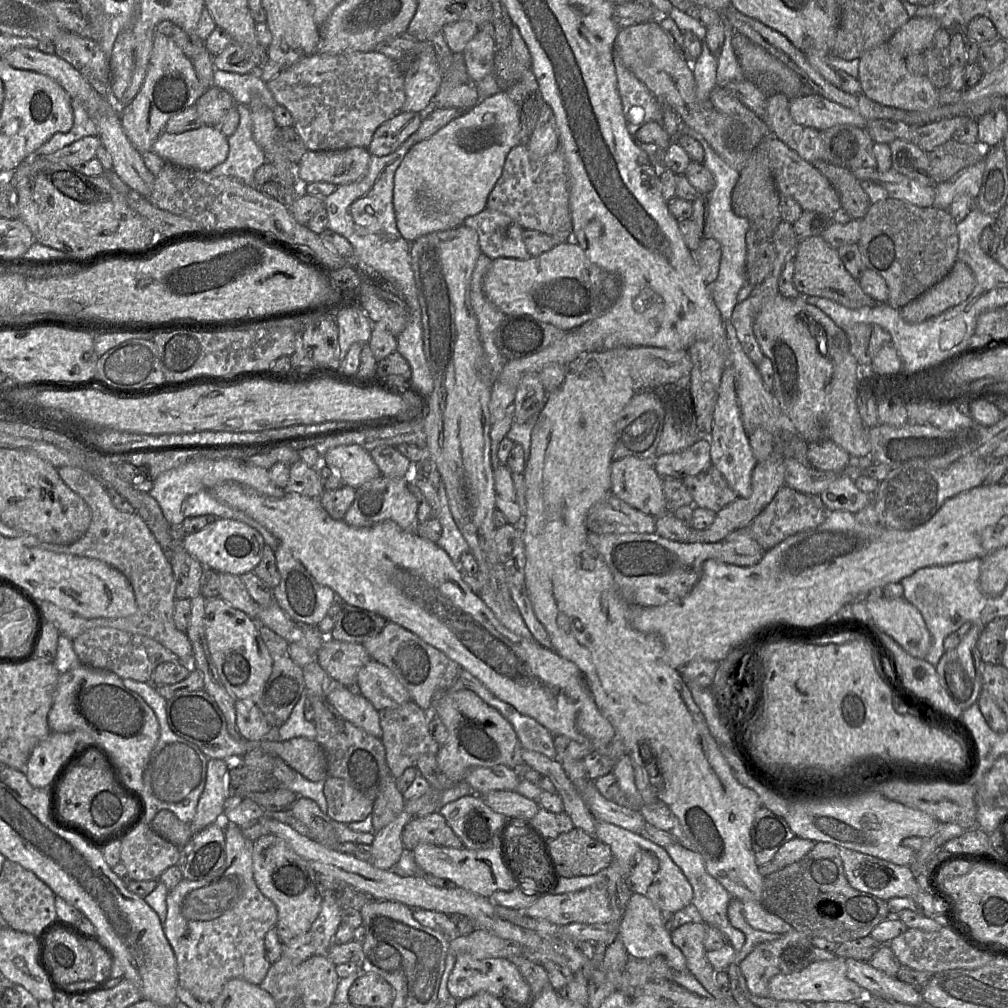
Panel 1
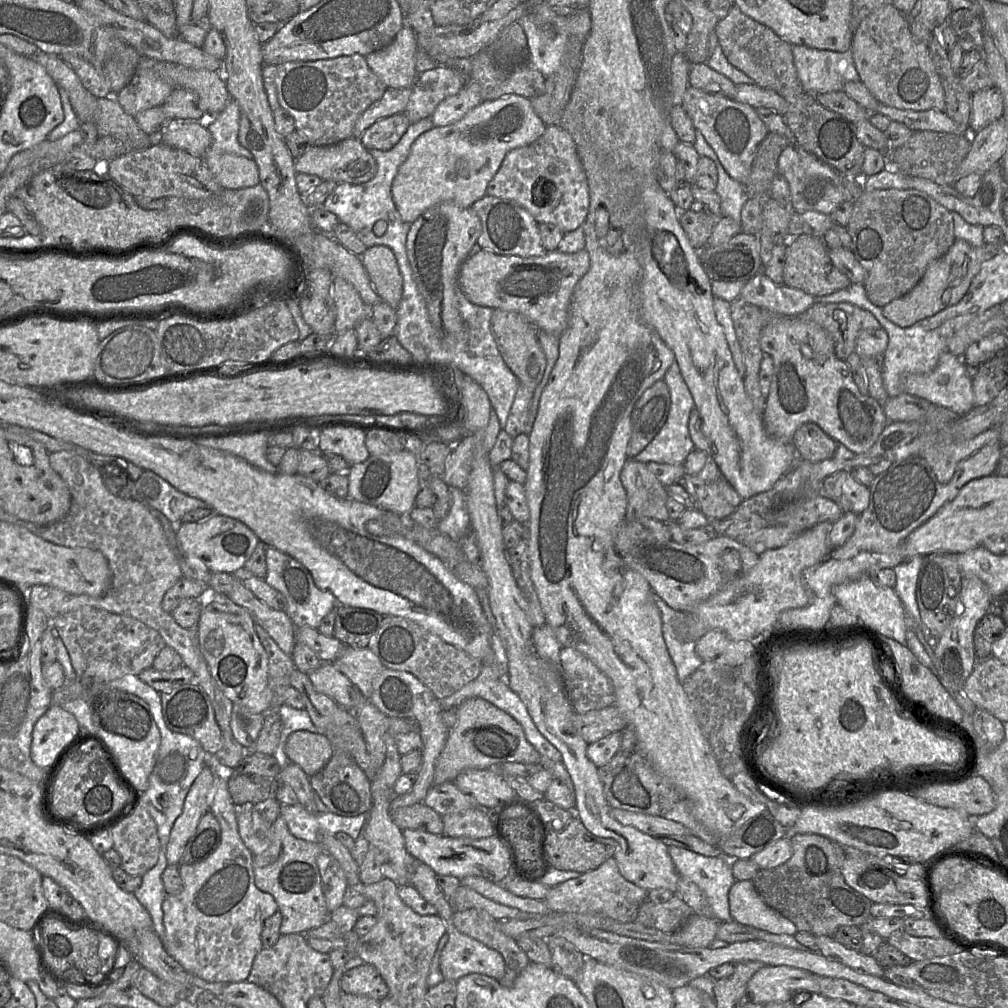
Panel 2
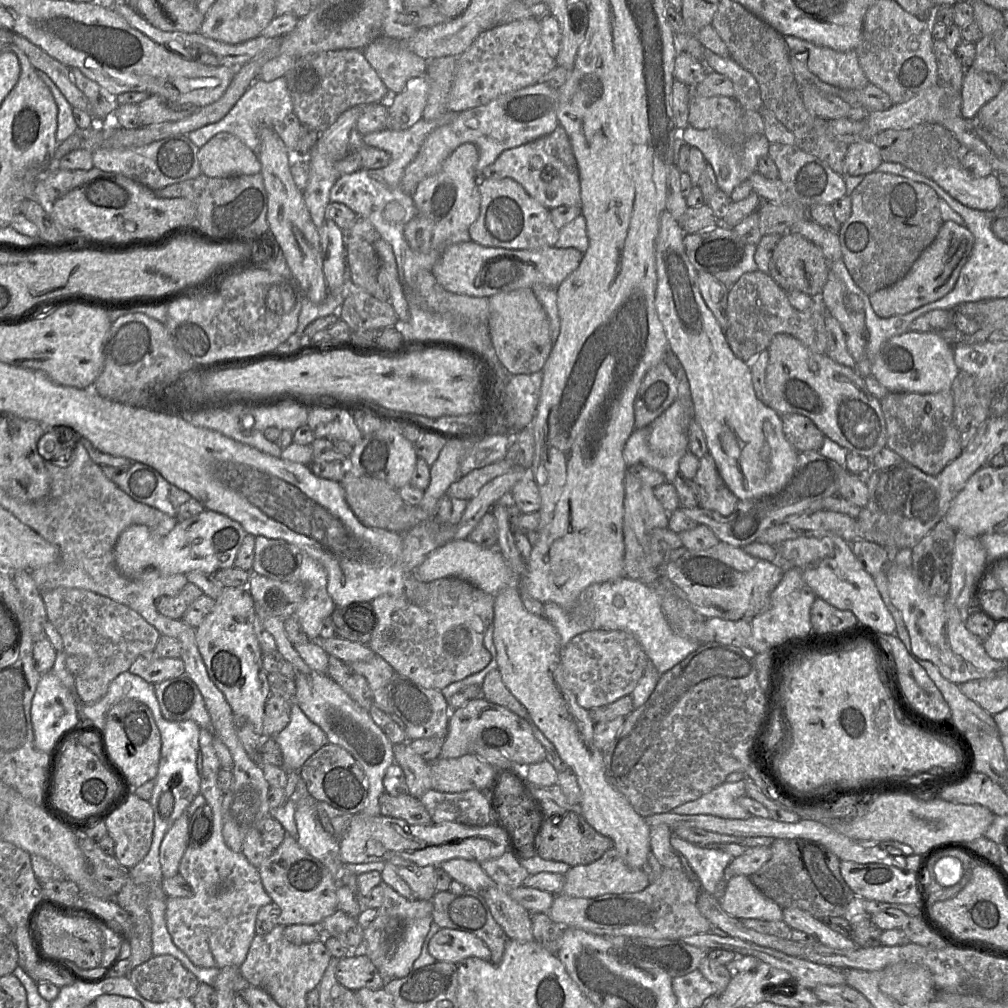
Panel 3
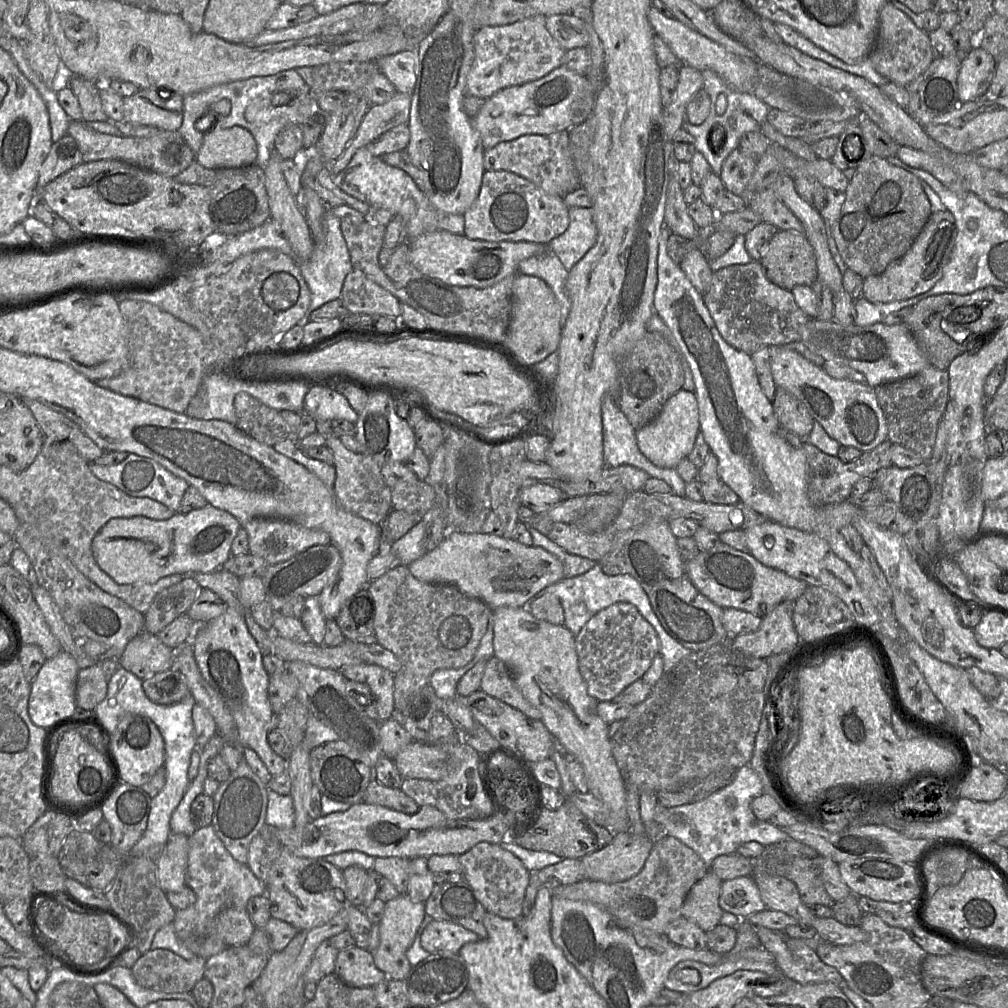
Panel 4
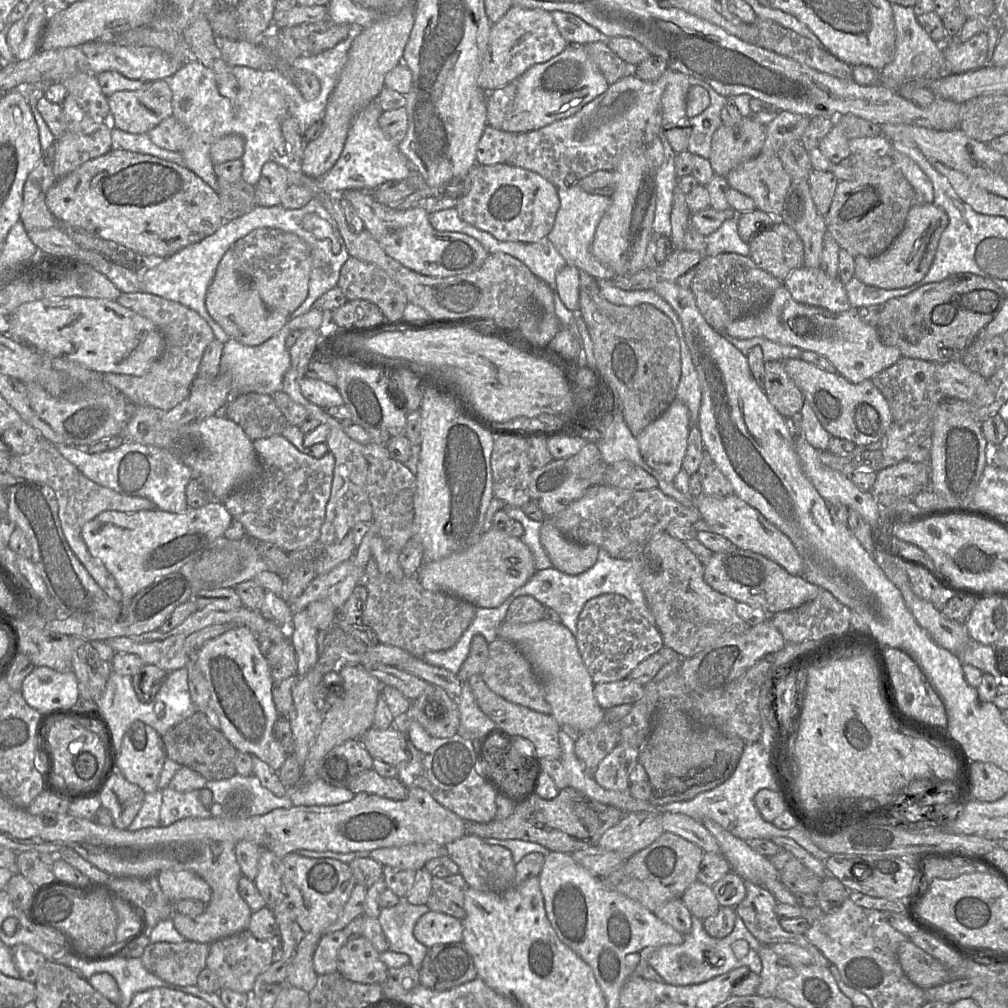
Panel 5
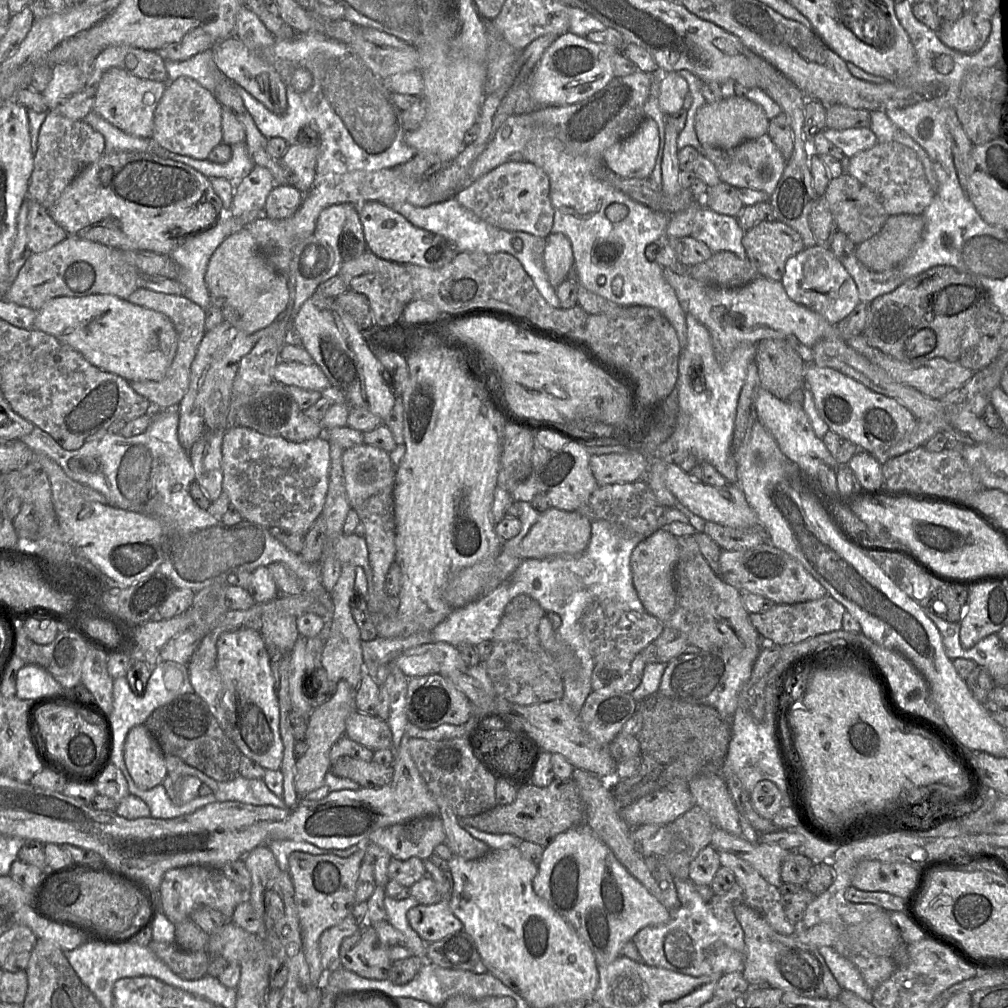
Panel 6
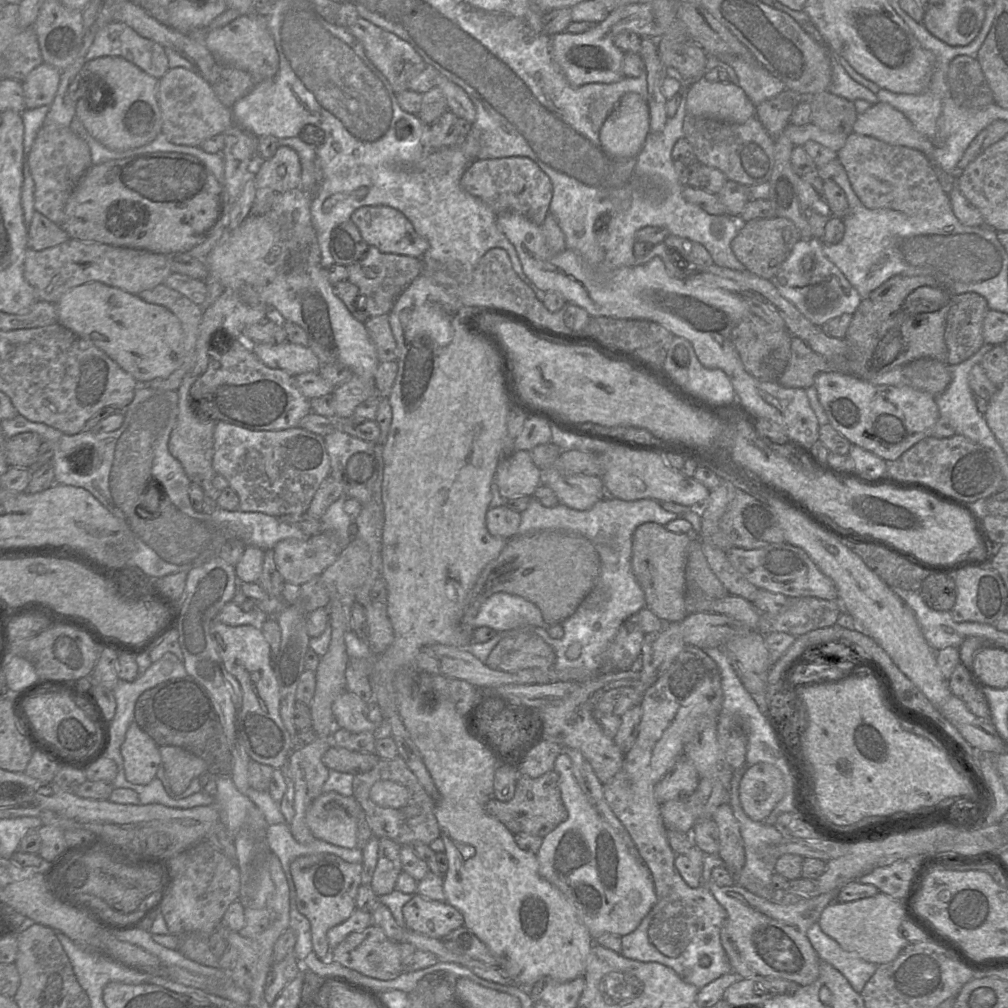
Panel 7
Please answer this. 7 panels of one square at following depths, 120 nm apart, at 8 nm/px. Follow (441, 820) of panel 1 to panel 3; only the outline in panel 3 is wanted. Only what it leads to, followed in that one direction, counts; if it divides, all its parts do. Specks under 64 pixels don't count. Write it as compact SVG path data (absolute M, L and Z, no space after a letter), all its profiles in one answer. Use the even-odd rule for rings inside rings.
M384 792L379 798L381 814L405 820L411 825L429 825L432 818L422 802L408 793L392 796Z

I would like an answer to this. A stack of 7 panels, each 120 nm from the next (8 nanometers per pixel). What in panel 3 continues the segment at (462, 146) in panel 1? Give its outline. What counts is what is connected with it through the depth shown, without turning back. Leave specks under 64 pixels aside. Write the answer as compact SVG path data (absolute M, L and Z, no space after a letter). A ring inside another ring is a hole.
M536 83L501 95L485 105L461 112L454 120L434 129L426 137L418 155L404 171L401 189L413 196L418 184L436 173L443 161L464 143L472 143L478 148L476 172L480 180L483 170L494 163L503 151L552 133L559 126L557 103L558 89L545 83Z

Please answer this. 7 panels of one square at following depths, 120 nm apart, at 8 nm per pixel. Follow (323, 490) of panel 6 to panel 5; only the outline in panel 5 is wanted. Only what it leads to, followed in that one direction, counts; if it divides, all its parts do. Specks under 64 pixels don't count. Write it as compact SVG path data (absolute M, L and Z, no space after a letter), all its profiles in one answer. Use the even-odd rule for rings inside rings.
M282 435L254 440L253 446L260 465L258 476L251 484L234 491L223 501L232 520L242 524L247 536L269 542L286 553L318 543L331 494L335 463L333 454L328 451L323 457L314 458L300 452Z

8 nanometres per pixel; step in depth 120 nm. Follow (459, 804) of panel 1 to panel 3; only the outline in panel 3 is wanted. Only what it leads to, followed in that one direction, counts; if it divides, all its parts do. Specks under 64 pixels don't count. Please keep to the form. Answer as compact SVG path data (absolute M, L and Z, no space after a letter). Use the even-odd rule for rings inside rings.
M409 742L393 746L394 761L403 770L408 794L420 798L426 791L433 789L431 782L431 765L410 747Z

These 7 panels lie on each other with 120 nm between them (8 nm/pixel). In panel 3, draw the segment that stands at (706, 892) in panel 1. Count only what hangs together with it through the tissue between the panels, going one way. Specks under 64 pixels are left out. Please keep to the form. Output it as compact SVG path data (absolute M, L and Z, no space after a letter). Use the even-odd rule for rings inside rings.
M675 834L671 835L670 842L673 848L686 859L689 866L696 873L700 881L700 891L703 890L714 894L717 885L724 879L725 869L734 857L720 849L697 846Z

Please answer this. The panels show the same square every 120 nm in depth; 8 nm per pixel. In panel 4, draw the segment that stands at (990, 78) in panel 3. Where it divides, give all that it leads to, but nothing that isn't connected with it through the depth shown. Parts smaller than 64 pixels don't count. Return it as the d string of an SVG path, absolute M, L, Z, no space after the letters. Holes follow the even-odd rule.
M980 46L972 48L963 58L958 73L961 103L987 96L992 83L997 59Z

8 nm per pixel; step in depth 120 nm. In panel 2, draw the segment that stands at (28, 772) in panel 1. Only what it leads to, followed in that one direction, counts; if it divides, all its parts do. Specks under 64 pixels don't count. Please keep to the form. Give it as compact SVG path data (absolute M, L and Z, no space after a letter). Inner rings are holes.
M51 705L37 720L32 732L30 756L36 766L45 770L43 777L81 731L75 717L60 706Z

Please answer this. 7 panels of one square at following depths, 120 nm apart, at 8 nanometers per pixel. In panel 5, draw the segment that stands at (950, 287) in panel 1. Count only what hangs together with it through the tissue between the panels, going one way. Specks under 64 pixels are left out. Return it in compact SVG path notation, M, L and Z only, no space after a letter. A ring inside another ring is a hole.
M933 203L914 205L906 218L904 228L893 244L881 255L869 258L855 257L855 276L862 283L886 290L909 287L928 273L940 237L948 226L947 214Z

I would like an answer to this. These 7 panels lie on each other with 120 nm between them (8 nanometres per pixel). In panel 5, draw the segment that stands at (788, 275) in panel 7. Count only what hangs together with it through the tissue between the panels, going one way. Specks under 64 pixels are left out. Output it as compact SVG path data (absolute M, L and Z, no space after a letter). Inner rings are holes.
M801 266L783 282L792 298L802 304L826 309L833 313L851 308L845 284L830 277L820 268Z

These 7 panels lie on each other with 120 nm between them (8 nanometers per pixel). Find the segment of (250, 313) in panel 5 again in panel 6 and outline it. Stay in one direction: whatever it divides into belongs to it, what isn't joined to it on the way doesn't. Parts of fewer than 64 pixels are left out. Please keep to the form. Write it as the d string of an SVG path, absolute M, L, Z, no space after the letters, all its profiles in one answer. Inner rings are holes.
M247 227L228 236L215 250L207 265L205 283L210 301L220 308L224 320L247 334L274 323L290 299L287 276L272 267Z

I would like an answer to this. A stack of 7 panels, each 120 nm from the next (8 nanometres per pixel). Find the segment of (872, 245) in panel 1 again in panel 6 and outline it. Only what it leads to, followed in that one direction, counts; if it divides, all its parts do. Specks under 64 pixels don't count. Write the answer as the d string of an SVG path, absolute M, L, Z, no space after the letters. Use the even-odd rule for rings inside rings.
M842 174L831 179L824 197L829 204L838 230L856 246L878 234L889 217L880 197L849 174Z

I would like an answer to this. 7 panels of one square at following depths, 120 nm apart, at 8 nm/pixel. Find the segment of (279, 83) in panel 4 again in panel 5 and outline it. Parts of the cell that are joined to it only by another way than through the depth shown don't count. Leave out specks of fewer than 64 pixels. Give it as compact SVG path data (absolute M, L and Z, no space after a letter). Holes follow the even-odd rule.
M196 57L188 60L174 74L165 78L173 94L173 116L188 132L188 142L182 152L159 147L147 134L127 132L114 127L113 123L109 122L112 148L148 154L186 166L218 193L219 185L214 163L210 157L210 148L216 140L225 135L239 134L245 141L244 153L241 157L242 177L247 183L256 185L261 177L263 165L274 158L275 148L284 138L283 121L288 117L296 118L290 113L284 100L286 83L291 82L295 87L296 85L286 73L276 68L254 69L246 66L230 66L226 71L231 72L237 81L238 91L234 101L220 92L214 70Z

